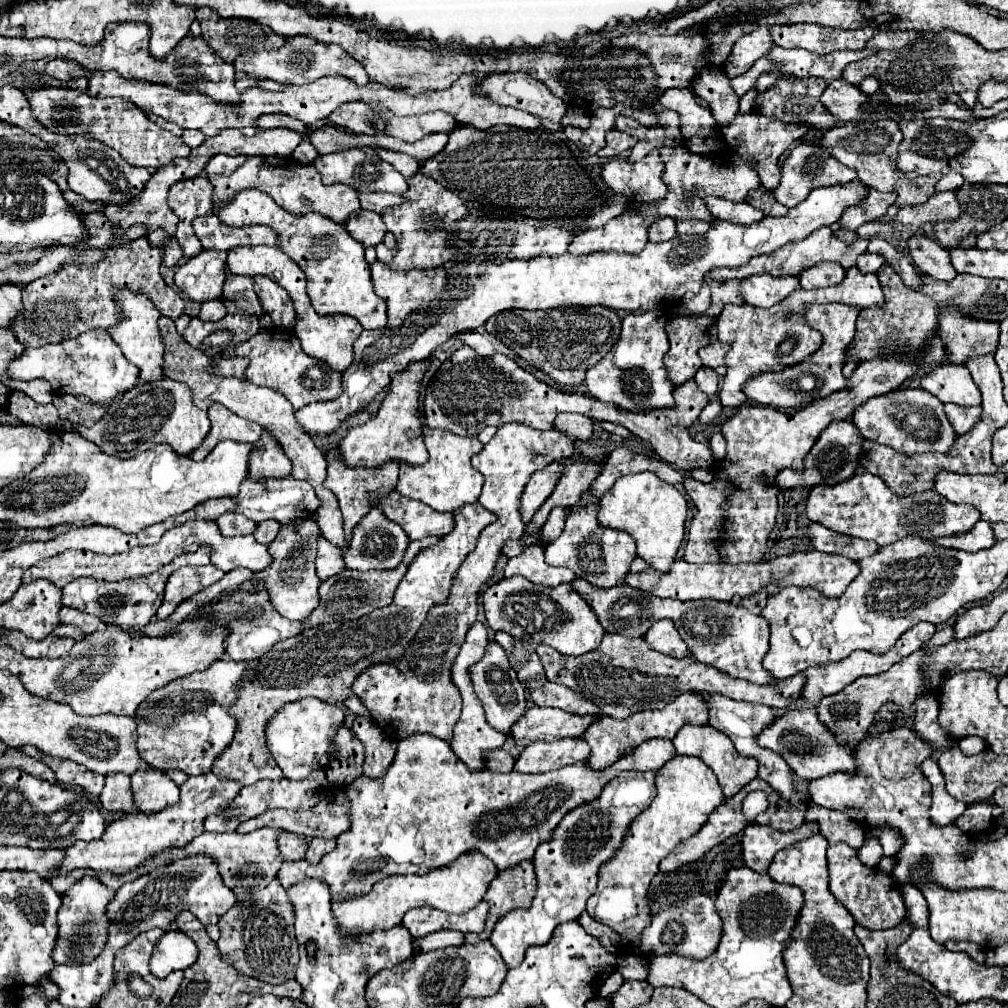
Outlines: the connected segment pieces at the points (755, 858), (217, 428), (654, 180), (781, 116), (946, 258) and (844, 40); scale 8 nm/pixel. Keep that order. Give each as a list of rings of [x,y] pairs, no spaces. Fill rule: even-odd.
[[[750,824],[744,830],[744,838],[742,838],[744,864],[748,868],[752,868],[754,872],[766,874],[774,854],[796,844],[798,840],[806,838],[804,832],[806,832],[804,826],[794,832],[780,832],[780,830],[772,830],[770,826]]]
[[[210,406],[208,418],[212,422],[212,430],[204,438],[204,442],[190,454],[194,460],[204,460],[210,450],[222,440],[236,440],[236,442],[256,442],[262,434],[262,428],[250,420],[238,418],[234,412],[226,410],[226,406]]]
[[[658,150],[646,154],[640,162],[612,160],[604,164],[602,178],[616,192],[638,204],[654,204],[666,198],[668,186],[662,182]]]
[[[804,78],[804,80],[796,80],[796,82],[778,80],[774,86],[770,86],[764,94],[760,94],[756,98],[754,110],[766,118],[778,118],[778,120],[786,120],[786,122],[790,122],[796,116],[798,124],[808,124],[816,132],[826,132],[826,130],[834,128],[834,124],[838,124],[838,120],[820,102],[824,88],[826,88],[826,82],[822,78]]]
[[[914,236],[908,240],[910,256],[914,264],[928,276],[938,280],[952,280],[956,276],[956,270],[950,262],[950,254],[938,246],[934,240],[926,236]]]
[[[784,24],[770,28],[772,40],[782,48],[804,48],[816,54],[830,54],[834,50],[862,50],[878,28],[822,28],[818,24]]]

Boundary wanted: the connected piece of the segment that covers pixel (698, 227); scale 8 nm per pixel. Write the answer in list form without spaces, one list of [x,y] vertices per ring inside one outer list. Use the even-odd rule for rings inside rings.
[[[676,220],[676,232],[682,234],[704,234],[710,228],[708,220]]]

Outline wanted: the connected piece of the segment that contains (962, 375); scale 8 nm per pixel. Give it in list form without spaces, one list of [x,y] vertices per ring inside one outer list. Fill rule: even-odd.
[[[940,364],[936,370],[922,376],[920,386],[942,402],[954,402],[960,406],[982,404],[982,394],[964,364]]]

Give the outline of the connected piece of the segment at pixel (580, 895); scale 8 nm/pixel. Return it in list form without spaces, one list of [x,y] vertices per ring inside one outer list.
[[[656,770],[648,772],[622,772],[604,786],[602,794],[594,802],[586,802],[570,810],[554,828],[552,838],[542,842],[534,856],[534,868],[538,878],[538,890],[528,910],[514,910],[506,914],[494,926],[490,942],[498,948],[508,968],[522,964],[530,946],[546,944],[558,924],[578,920],[578,914],[586,910],[586,900],[596,892],[600,866],[614,858],[620,850],[624,836],[632,820],[644,812],[656,796]]]

